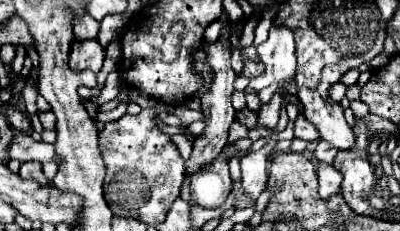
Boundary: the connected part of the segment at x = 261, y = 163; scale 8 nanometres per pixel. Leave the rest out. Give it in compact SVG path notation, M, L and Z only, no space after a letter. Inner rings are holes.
M267 139L267 143L259 151L241 157L241 185L253 199L257 199L259 193L265 189L267 161L273 155L275 145L277 145L275 139Z

